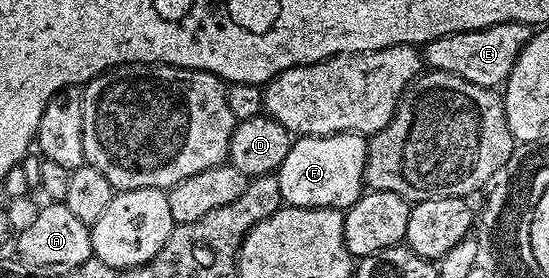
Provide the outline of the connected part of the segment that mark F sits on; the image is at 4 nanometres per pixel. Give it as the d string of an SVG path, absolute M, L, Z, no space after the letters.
M304 135L295 138L288 157L276 172L280 181L280 197L287 207L337 207L349 209L364 194L366 164L365 135Z

